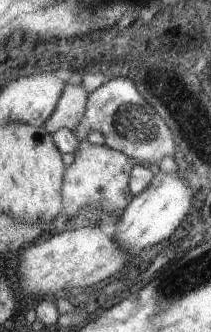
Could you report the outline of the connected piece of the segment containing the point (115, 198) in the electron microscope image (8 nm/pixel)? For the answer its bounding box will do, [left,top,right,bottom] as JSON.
[61,139,140,221]

